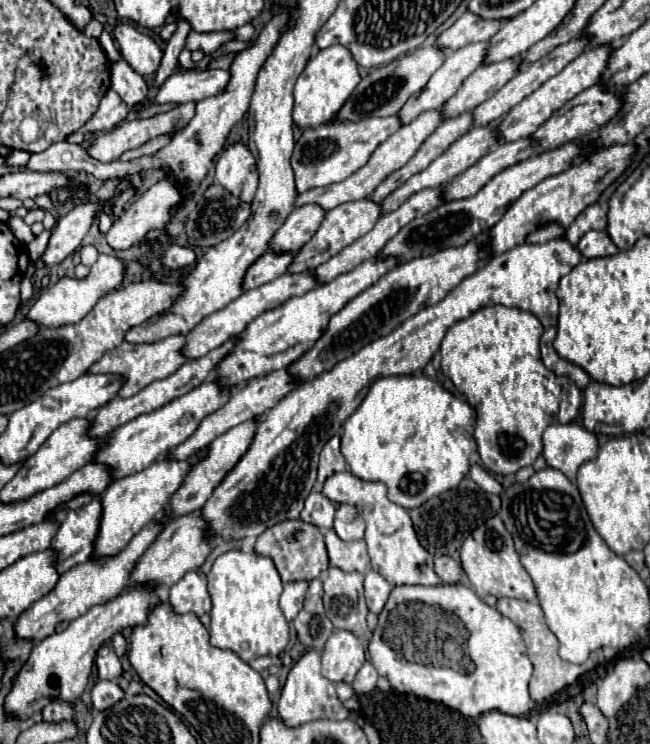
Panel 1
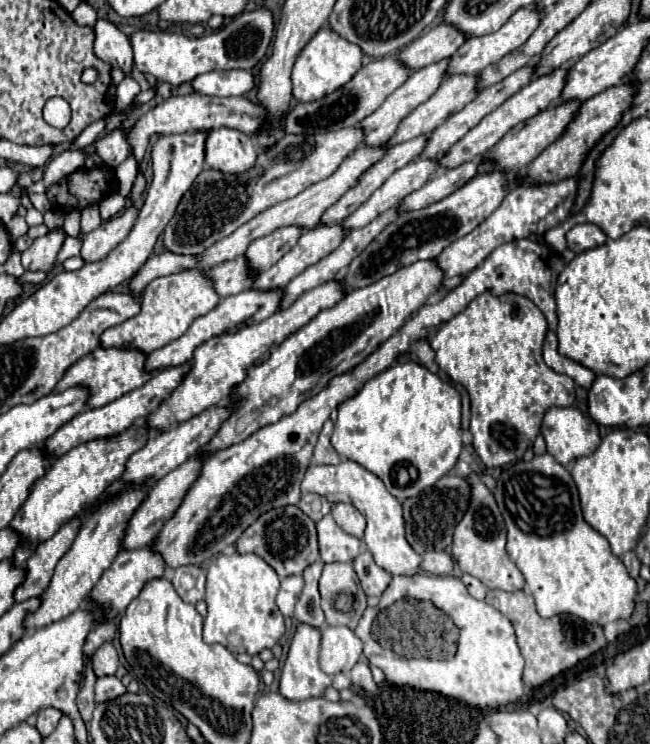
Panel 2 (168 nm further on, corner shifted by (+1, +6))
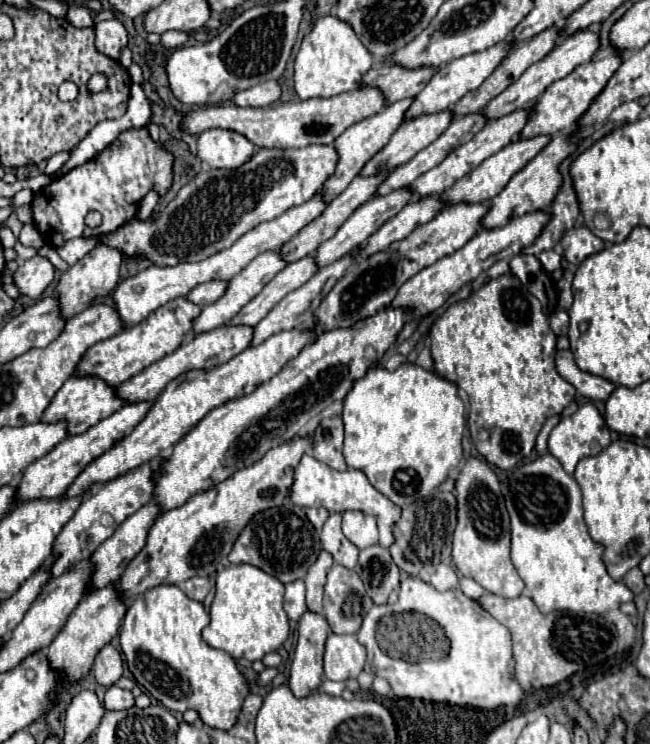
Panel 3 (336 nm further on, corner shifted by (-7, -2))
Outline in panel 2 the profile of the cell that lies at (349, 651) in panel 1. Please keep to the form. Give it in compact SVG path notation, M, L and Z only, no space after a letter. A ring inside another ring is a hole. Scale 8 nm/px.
M325 626L321 630L319 666L325 674L349 674L363 654L363 642L347 626Z

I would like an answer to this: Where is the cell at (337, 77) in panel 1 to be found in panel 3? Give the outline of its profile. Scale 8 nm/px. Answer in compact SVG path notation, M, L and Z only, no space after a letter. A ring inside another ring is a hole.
M331 14L317 18L311 24L309 32L305 34L295 58L293 66L295 92L301 100L309 100L309 98L331 98L341 92L355 90L363 74L371 68L371 62L373 62L371 52L361 44L361 40L347 22Z

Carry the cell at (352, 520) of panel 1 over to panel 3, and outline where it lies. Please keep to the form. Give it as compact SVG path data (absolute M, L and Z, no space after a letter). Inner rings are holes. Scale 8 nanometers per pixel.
M343 512L343 534L357 546L367 548L377 544L377 518L365 512Z

